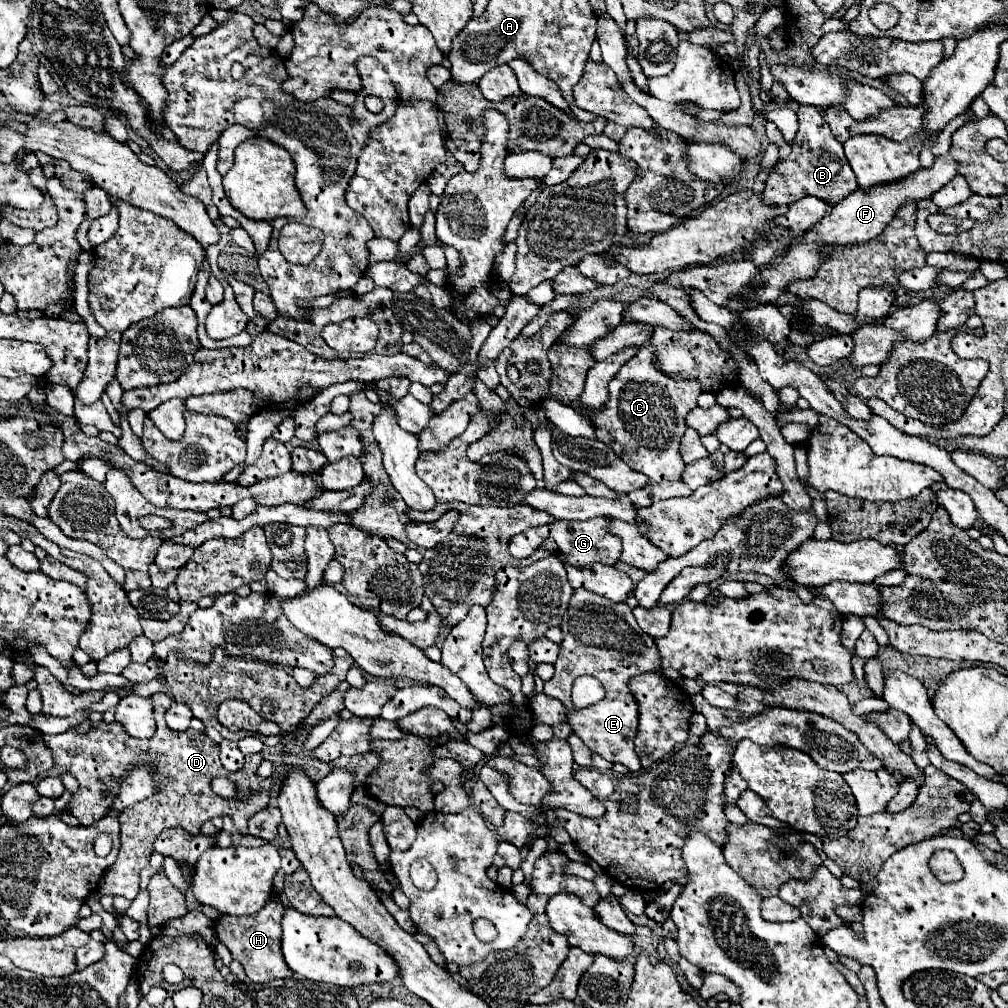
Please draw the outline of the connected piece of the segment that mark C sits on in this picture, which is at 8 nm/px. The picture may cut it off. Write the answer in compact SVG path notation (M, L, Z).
M651 340L621 366L609 384L611 400L597 414L595 436L605 442L629 468L647 474L651 480L679 480L685 468L679 446L687 430L685 416L697 408L697 398L703 392L699 380L667 376L657 368L655 348Z

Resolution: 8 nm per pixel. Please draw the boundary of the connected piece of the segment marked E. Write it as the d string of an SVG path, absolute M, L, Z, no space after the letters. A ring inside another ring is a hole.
M575 590L565 612L565 620L561 622L561 632L563 642L555 662L555 676L545 682L545 694L559 698L565 704L569 710L569 722L587 748L601 754L609 762L619 762L631 772L639 772L641 764L633 748L639 724L639 704L629 692L629 680L645 672L661 672L661 656L655 638L639 628L631 608L625 602L613 604L611 600L585 590ZM585 674L597 678L607 694L601 702L577 710L571 702L571 688L573 680Z

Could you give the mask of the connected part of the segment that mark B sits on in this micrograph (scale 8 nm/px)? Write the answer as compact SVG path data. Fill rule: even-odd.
M799 106L799 130L791 144L791 154L781 160L765 182L761 198L765 204L793 204L805 196L821 196L831 204L841 202L849 192L859 184L845 160L843 144L831 134L829 124L823 120L823 114L813 106Z

